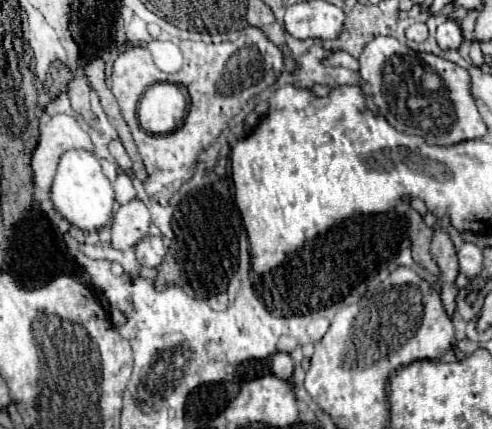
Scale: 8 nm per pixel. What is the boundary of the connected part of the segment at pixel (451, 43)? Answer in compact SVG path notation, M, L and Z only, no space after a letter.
M447 18L443 24L439 24L437 44L441 46L441 50L457 50L461 46L461 42L463 42L463 34L455 20Z

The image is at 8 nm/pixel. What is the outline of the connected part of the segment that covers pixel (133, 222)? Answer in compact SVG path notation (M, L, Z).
M131 200L123 204L111 224L111 244L117 250L133 248L141 238L149 234L151 216L141 200Z

